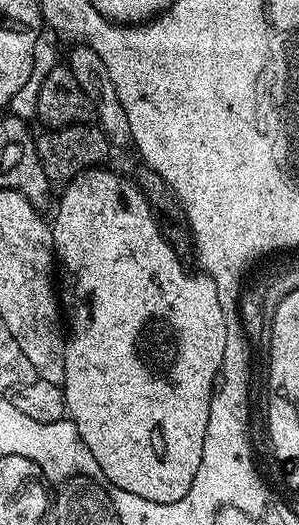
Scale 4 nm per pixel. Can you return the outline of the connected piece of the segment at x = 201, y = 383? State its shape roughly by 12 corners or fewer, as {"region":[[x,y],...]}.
{"region":[[75,175],[67,418],[97,472],[182,501],[226,317],[131,178]]}

